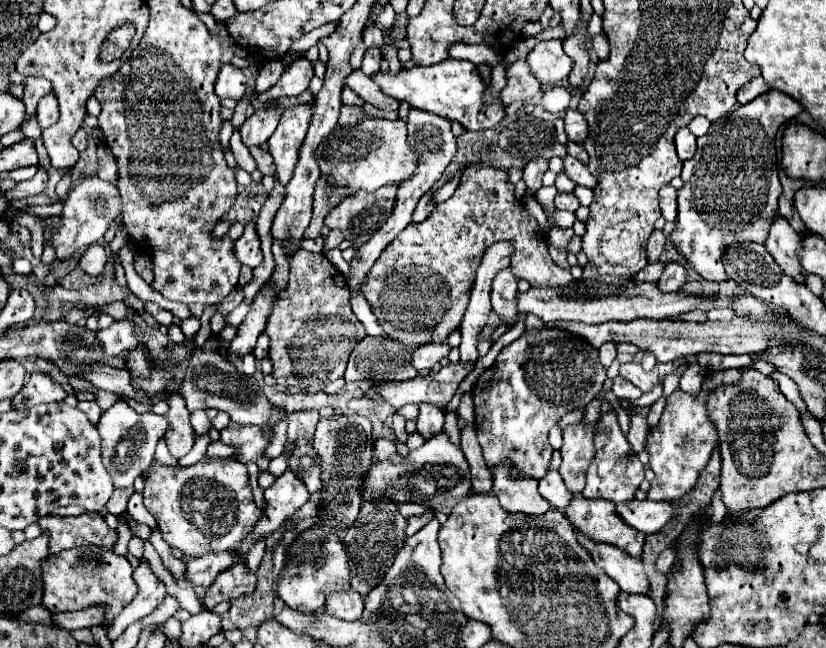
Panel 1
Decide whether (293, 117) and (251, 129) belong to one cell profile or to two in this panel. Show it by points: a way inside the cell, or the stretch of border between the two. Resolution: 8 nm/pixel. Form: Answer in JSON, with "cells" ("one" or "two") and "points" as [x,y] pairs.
{"cells":"two","points":[[267,142],[271,138],[271,135],[273,135],[273,133],[275,132],[275,129],[277,129],[279,121],[283,116],[284,109]]}

